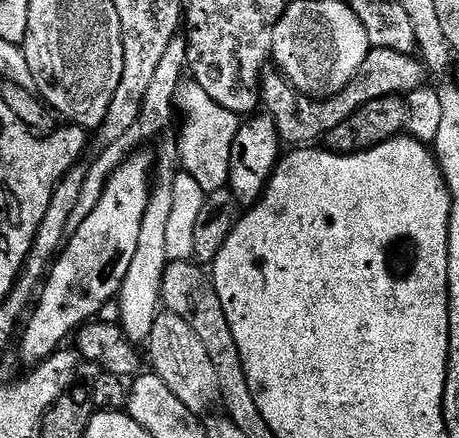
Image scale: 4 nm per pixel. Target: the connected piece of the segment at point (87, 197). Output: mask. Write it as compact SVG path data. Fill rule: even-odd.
M178 35L173 38L171 43L167 45L166 52L163 53L162 60L159 61L158 68L155 69L154 76L147 89L146 96L143 99L143 108L140 110L138 117L130 129L127 129L118 140L113 141L111 145L102 148L97 154L97 159L86 168L82 192L79 193L78 203L74 204L73 212L70 212L70 219L67 220L66 236L73 235L75 230L86 221L91 215L92 210L99 203L99 198L103 195L103 189L106 188L107 181L113 175L115 169L119 168L132 156L138 152L145 141L153 138L156 140L162 136L163 132L171 123L173 111L175 115L175 104L177 91L183 81L182 73L185 73L188 66L186 57L186 49L188 43L185 42L184 36Z

